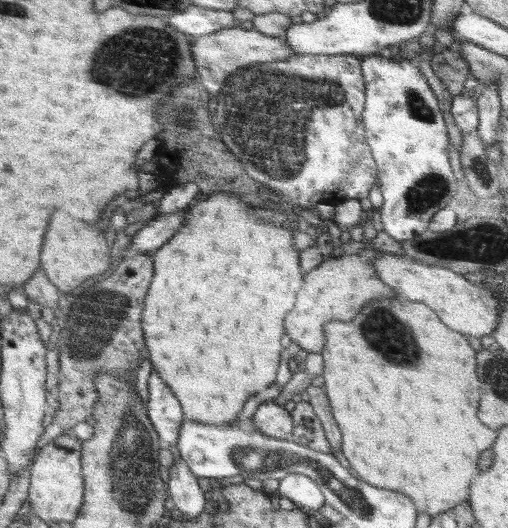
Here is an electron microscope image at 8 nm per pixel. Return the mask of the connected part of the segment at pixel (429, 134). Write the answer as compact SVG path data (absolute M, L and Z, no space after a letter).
M380 54L366 56L363 61L363 78L366 79L366 105L362 119L365 123L366 139L371 151L374 151L375 163L379 167L383 205L377 210L381 213L381 225L383 231L395 241L408 241L428 230L434 215L451 201L457 189L457 177L449 165L447 153L447 125L438 98L417 62L405 59L390 61Z

